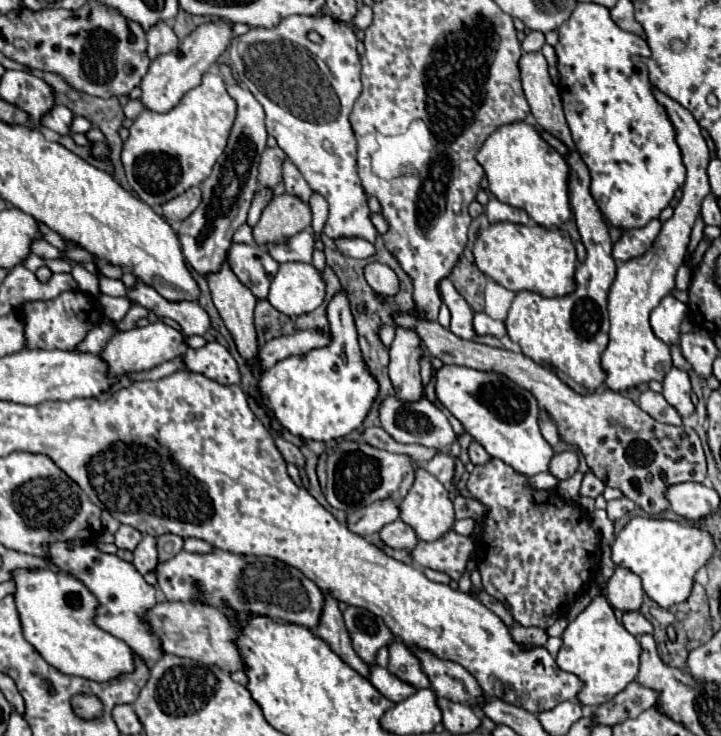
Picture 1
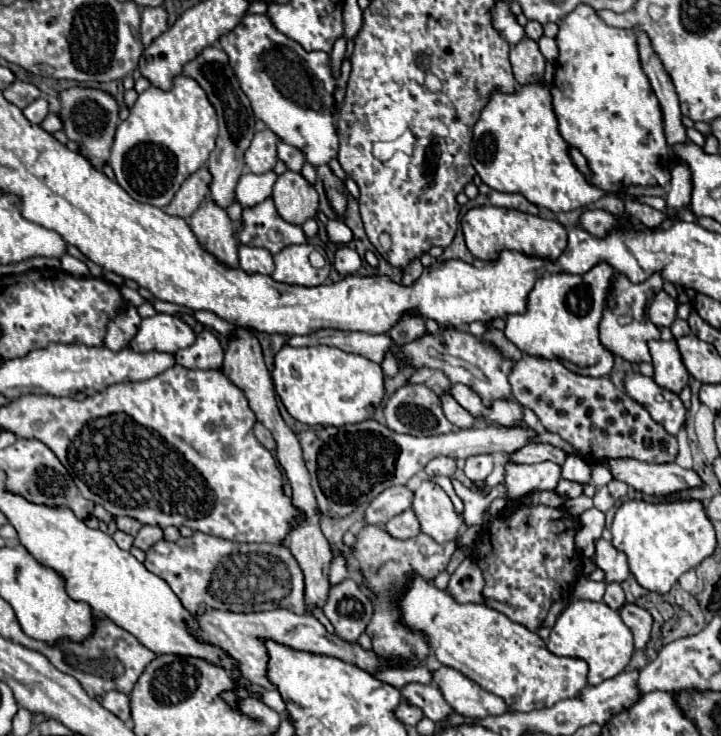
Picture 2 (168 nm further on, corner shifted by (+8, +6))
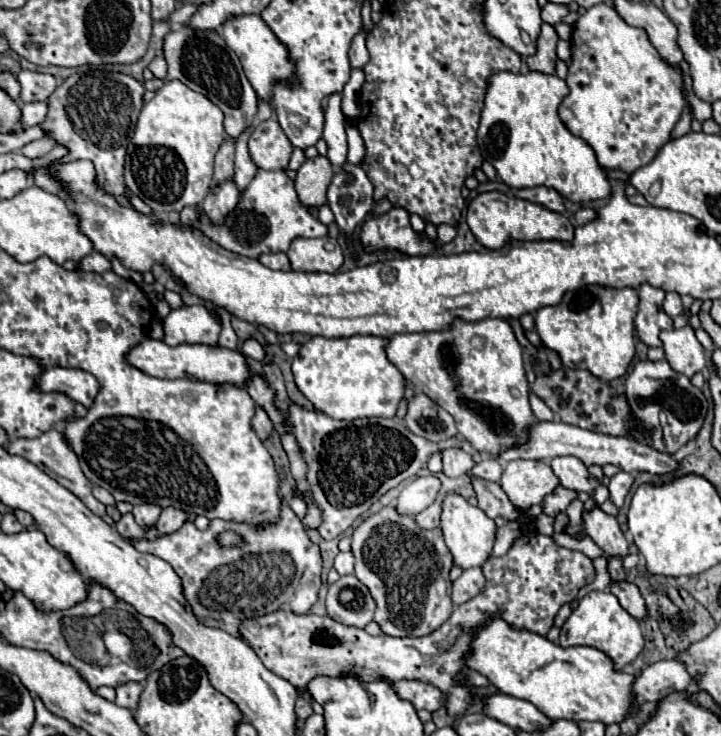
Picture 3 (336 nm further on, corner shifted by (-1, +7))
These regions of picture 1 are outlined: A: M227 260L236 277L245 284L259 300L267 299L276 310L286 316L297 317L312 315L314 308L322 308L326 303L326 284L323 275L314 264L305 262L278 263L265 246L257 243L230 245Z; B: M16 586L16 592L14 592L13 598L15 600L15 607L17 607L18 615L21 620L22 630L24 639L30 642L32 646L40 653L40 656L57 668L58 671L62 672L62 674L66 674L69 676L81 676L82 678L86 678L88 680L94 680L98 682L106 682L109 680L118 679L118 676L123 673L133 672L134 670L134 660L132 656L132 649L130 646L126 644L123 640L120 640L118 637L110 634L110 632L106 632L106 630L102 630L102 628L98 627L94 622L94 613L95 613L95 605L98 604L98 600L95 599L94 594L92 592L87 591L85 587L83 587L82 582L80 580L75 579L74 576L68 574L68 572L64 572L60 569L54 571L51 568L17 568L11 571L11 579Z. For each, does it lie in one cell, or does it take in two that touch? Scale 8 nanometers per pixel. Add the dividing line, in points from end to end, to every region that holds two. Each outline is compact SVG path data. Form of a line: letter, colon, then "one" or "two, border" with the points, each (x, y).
A: two, border (279, 263), (278, 269), (271, 279), (267, 298)
B: one

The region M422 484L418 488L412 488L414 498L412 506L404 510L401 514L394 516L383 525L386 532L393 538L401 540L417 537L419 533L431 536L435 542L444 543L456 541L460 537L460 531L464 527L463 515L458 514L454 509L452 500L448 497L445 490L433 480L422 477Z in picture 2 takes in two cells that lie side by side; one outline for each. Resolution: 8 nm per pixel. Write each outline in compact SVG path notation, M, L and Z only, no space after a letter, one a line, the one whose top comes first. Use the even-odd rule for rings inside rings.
M422 478L424 479L422 484L418 488L412 488L414 498L411 506L416 519L420 523L420 533L431 536L435 542L439 543L456 541L460 537L461 529L464 527L463 515L455 511L452 500L441 486L429 478Z
M412 507L394 516L383 527L390 536L401 540L417 537L420 533L420 523Z

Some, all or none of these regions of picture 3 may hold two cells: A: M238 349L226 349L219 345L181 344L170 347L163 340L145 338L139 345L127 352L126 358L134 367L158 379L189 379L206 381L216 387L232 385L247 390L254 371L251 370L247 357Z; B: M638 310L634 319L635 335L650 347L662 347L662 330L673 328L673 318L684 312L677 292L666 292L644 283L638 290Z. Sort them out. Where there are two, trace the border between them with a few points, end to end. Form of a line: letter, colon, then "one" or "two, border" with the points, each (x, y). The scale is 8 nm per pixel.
A: one
B: two, border (666, 292), (662, 308), (672, 318)

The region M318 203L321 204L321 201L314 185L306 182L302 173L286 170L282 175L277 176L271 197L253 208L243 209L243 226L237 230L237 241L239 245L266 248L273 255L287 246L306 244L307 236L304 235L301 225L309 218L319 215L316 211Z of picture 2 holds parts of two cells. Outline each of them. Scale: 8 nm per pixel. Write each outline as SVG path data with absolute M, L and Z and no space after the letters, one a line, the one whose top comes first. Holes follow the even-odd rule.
M286 170L282 175L277 176L271 197L278 216L290 224L302 225L309 218L312 219L319 215L319 212L316 211L318 203L321 204L319 195L316 193L314 185L306 182L302 173Z
M272 197L266 198L264 202L256 204L253 208L243 209L242 221L243 226L237 230L239 245L266 248L271 254L275 255L287 246L308 243L301 225L290 224L278 216Z

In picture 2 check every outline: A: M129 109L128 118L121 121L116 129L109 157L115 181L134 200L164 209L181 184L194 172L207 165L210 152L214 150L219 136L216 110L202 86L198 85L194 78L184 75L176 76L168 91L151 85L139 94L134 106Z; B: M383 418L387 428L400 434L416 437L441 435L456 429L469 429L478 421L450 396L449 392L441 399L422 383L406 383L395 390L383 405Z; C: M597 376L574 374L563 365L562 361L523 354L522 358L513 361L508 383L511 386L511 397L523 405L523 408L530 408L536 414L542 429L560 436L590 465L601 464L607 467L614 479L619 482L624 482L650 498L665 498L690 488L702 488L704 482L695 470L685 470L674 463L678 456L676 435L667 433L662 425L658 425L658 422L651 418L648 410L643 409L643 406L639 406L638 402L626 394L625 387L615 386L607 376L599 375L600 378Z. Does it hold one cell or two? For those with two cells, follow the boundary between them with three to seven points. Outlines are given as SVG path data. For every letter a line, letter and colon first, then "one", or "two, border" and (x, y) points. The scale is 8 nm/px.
A: one
B: two, border (441, 399), (443, 414), (456, 428)
C: two, border (600, 463), (606, 458), (619, 457), (637, 458), (644, 462), (673, 463)

